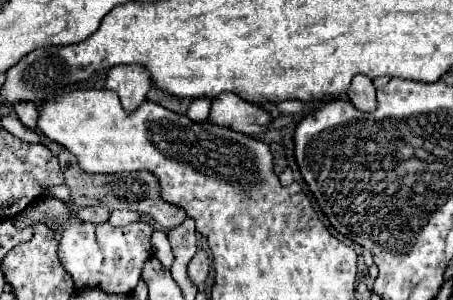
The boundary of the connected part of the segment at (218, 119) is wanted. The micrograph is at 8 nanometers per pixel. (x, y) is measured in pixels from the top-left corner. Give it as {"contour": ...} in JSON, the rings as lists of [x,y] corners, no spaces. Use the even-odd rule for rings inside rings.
{"contour":[[[223,92],[221,96],[217,96],[217,100],[213,100],[207,120],[225,128],[233,128],[247,136],[259,136],[265,134],[265,126],[271,118],[263,108],[241,100],[233,92]]]}

